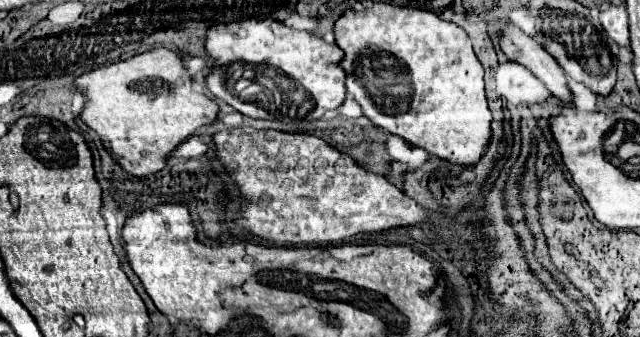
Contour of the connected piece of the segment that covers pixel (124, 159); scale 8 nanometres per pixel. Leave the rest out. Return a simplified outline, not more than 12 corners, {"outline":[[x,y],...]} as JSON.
{"outline":[[154,47],[76,79],[82,119],[132,175],[218,117]]}

